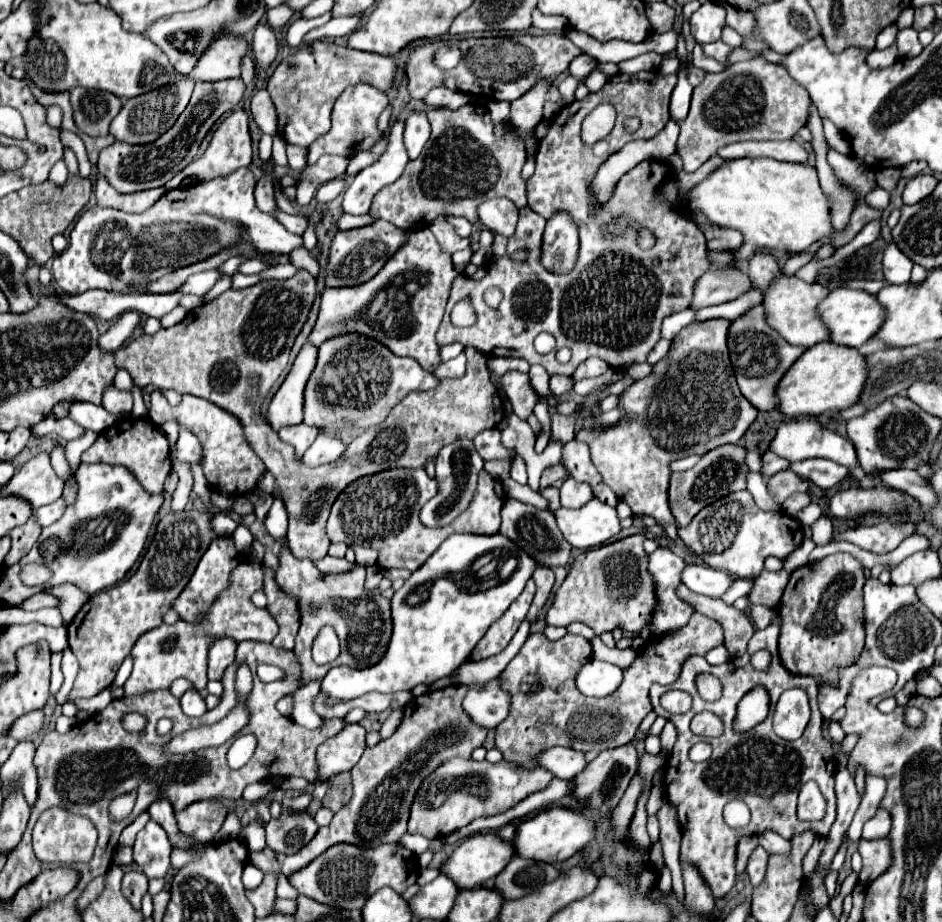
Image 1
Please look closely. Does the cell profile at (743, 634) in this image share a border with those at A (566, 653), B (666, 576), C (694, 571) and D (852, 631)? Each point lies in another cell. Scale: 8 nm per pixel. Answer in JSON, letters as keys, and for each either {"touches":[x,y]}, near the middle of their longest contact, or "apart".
{"A":{"touches":[716,620]},"B":{"touches":[682,599]},"C":{"touches":[699,593]},"D":{"touches":[751,619]}}

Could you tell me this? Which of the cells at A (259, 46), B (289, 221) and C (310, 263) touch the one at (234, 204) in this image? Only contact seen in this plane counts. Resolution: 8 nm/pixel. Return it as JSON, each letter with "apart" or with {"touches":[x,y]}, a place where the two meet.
{"A":"apart","B":{"touches":[285,227]},"C":{"touches":[294,249]}}

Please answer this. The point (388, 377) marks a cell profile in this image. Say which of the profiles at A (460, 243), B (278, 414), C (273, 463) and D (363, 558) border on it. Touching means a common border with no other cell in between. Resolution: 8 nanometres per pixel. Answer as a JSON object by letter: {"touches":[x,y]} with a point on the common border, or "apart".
{"A":"apart","B":{"touches":[306,383]},"C":{"touches":[401,400]},"D":"apart"}

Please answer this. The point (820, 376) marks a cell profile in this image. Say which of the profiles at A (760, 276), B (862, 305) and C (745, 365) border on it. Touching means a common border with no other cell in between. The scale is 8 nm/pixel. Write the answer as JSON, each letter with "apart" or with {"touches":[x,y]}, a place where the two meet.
{"A":{"touches":[816,343]},"B":{"touches":[842,345]},"C":{"touches":[783,376]}}

